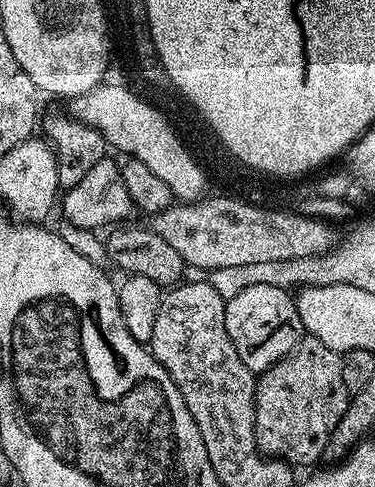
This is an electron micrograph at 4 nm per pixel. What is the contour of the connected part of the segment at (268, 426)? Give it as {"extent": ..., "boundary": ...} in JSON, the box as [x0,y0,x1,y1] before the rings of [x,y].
{"extent":[255,335,349,467],"boundary":[[[310,335],[300,336],[299,341],[295,344],[295,349],[289,351],[289,355],[285,355],[277,363],[273,363],[273,367],[269,367],[263,373],[258,374],[255,382],[255,438],[257,439],[257,447],[259,453],[267,459],[278,459],[287,462],[292,467],[300,467],[299,465],[311,465],[316,460],[322,458],[325,447],[329,443],[329,439],[333,435],[333,427],[337,427],[337,423],[341,423],[341,415],[345,415],[349,394],[345,387],[345,382],[341,380],[341,356],[335,353],[329,347],[325,347],[325,343],[321,343],[321,339]]]}

